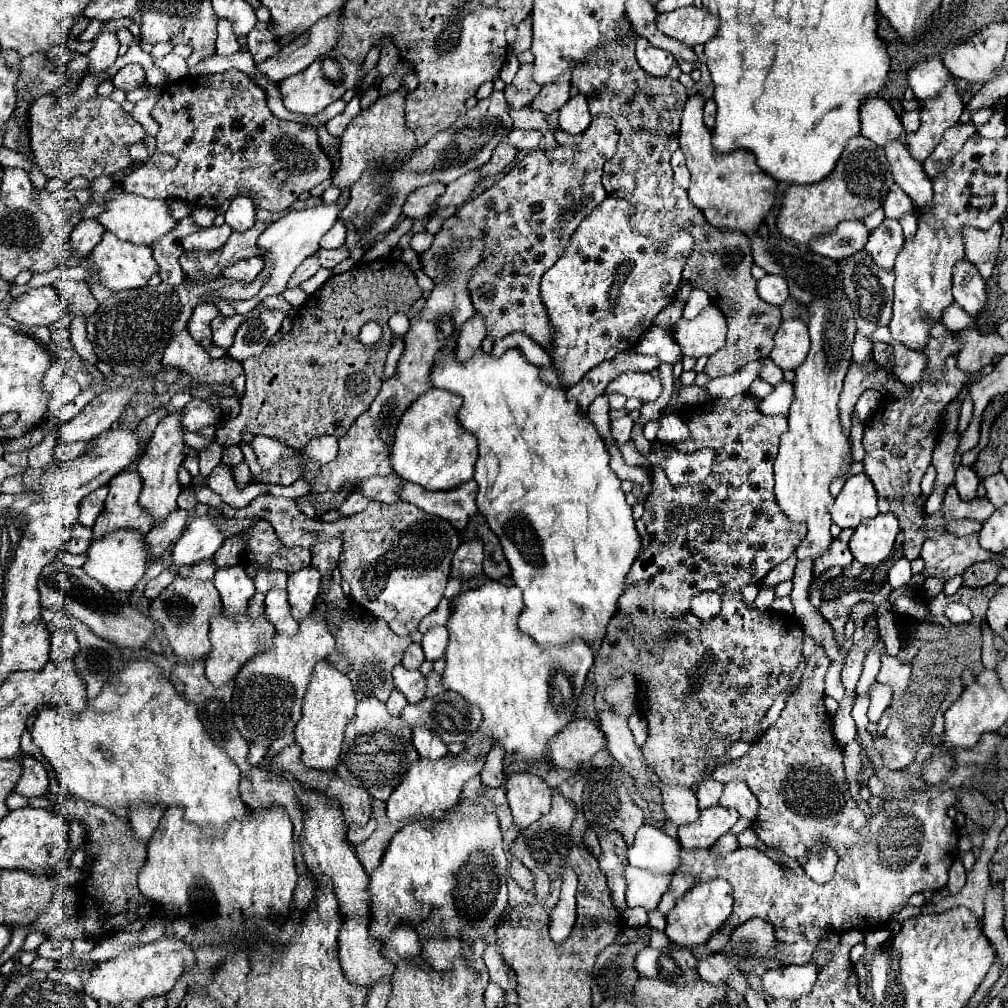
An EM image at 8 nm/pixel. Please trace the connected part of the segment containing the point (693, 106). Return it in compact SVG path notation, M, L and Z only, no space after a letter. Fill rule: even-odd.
M692 95L682 113L682 127L680 127L680 149L686 155L686 165L690 169L692 181L688 187L690 201L702 209L704 217L714 227L722 227L722 231L742 231L754 233L766 219L768 211L776 201L778 181L774 181L768 173L764 173L750 151L736 149L732 153L718 153L710 139L712 133L706 129L702 121L704 99L700 95Z

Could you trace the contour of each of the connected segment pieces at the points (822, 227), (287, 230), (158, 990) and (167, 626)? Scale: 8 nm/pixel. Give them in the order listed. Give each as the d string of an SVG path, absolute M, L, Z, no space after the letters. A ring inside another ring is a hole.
M858 135L848 141L846 151L838 159L836 169L820 183L814 185L792 185L782 201L778 215L778 231L796 241L808 245L814 237L832 233L836 225L844 219L864 219L882 207L890 185L894 183L890 163L886 161L886 151L874 145L870 139Z
M332 203L332 205L318 205L318 207L308 207L302 211L290 211L286 217L274 221L268 225L268 229L258 237L258 247L262 249L262 259L264 259L264 269L268 269L268 279L262 285L260 293L254 299L243 300L240 303L234 303L238 313L248 313L254 309L264 297L268 295L282 295L286 289L288 279L296 271L296 267L310 255L314 255L320 249L320 239L322 235L336 223L336 217L340 215L344 205Z
M160 937L158 941L146 943L146 945L136 945L118 957L98 963L96 969L92 969L90 979L84 985L84 991L94 997L96 1001L108 1001L108 1003L122 1003L124 999L128 1001L138 1001L142 1003L148 997L158 997L166 995L176 979L192 969L196 963L194 951L178 937Z
M176 577L150 605L152 619L164 629L168 645L180 661L198 661L210 653L208 619L218 613L222 613L222 601L214 583L184 577Z

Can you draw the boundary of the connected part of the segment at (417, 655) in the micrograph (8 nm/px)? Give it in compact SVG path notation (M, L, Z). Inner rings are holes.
M410 643L410 647L406 649L404 657L402 657L402 665L406 669L418 669L424 661L424 653L422 653L422 647L420 643Z

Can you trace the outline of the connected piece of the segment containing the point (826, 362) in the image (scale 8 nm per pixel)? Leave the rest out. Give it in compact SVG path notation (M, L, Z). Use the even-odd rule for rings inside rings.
M840 287L836 293L836 303L834 307L830 307L828 299L814 299L808 305L808 313L810 313L810 321L808 321L808 329L810 329L810 341L812 347L808 351L806 361L796 369L796 379L794 379L794 403L790 407L788 413L788 433L782 435L780 439L780 451L778 457L774 461L774 475L776 475L776 485L774 485L774 495L776 495L776 503L782 509L782 513L788 517L788 521L792 523L806 523L808 533L802 539L800 547L796 549L796 557L802 559L812 559L816 561L822 553L828 551L830 543L832 543L832 535L830 535L830 505L834 503L834 497L830 495L830 483L838 477L844 477L850 467L852 467L852 451L850 451L850 439L842 429L840 417L838 417L838 397L842 391L842 383L844 383L844 375L848 371L848 365L852 361L852 343L854 343L854 335L856 335L856 323L854 323L854 311L850 307L850 301L844 293L844 289Z

